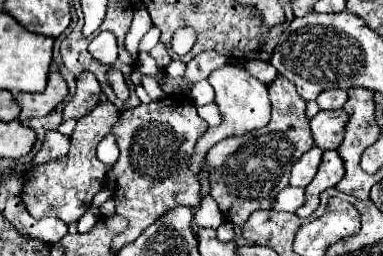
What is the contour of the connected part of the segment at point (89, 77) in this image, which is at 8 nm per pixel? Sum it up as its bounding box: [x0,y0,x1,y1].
[64,71,100,119]

